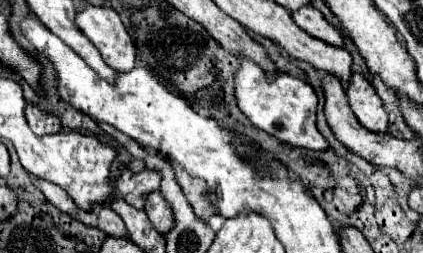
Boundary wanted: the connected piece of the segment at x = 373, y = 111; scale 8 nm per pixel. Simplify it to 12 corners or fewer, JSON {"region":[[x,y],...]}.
{"region":[[352,71],[346,99],[374,133],[388,131],[382,99],[364,75]]}

